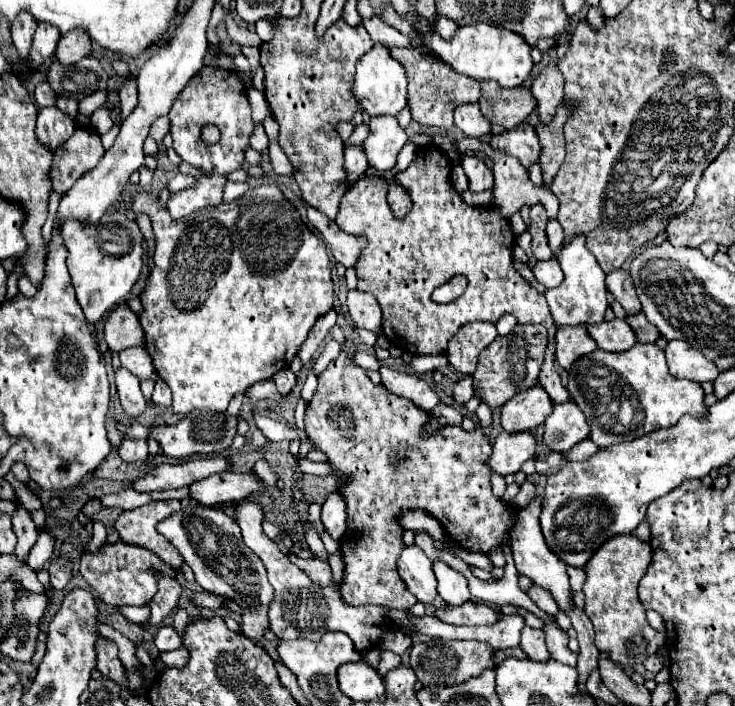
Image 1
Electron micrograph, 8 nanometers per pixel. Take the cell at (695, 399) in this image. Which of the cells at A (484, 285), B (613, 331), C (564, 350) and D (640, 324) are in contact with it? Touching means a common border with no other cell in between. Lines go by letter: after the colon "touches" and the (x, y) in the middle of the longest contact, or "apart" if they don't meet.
A: touches (568, 391)
B: touches (617, 351)
C: touches (580, 357)
D: touches (647, 342)

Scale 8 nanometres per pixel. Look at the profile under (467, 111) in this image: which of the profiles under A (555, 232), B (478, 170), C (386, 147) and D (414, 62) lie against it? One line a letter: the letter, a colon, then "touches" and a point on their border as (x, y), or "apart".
A: apart
B: apart
C: apart
D: touches (459, 106)

